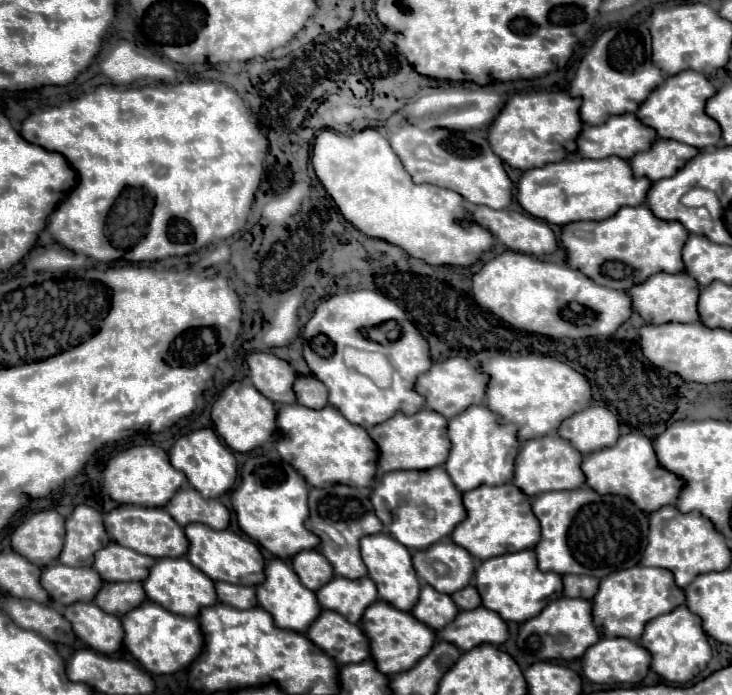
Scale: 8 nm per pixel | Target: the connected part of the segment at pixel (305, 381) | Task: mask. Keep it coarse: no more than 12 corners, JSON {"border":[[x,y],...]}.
{"border":[[298,376],[298,404],[328,406],[328,388],[316,376]]}

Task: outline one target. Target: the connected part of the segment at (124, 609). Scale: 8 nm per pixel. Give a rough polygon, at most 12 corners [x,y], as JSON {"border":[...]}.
{"border":[[142,582],[104,584],[94,604],[116,616],[146,602]]}

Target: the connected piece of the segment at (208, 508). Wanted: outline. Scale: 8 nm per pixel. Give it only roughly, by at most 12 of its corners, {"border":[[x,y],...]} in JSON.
{"border":[[190,486],[166,510],[180,526],[200,522],[216,530],[230,524],[220,500],[204,500]]}

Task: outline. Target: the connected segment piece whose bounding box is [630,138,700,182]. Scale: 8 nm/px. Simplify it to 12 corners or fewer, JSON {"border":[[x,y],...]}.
{"border":[[658,138],[636,154],[634,176],[670,178],[700,150]]}

